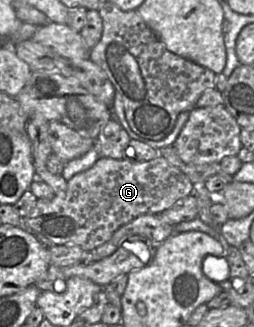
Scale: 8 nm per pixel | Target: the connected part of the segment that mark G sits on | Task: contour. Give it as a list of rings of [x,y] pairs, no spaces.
[[[158,155],[150,161],[130,161],[100,157],[88,170],[77,173],[67,181],[66,191],[55,194],[51,199],[37,199],[32,211],[18,227],[26,228],[32,234],[40,234],[54,245],[73,244],[85,251],[92,251],[108,242],[121,226],[140,215],[160,214],[171,208],[179,199],[191,195],[194,184],[185,173]]]

